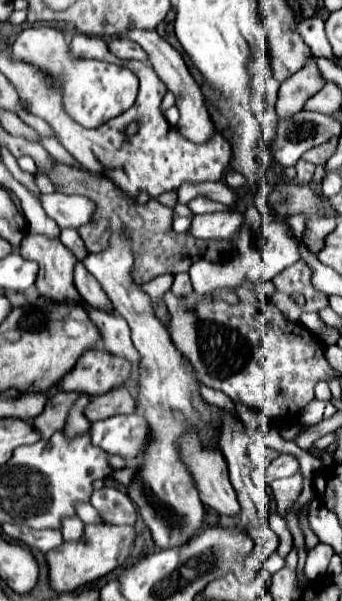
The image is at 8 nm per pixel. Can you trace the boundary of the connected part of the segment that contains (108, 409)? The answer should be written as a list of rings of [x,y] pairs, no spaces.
[[[118,386],[116,390],[110,390],[108,394],[90,398],[90,404],[86,406],[84,414],[90,422],[96,422],[116,414],[134,414],[134,410],[136,410],[134,396],[130,394],[126,386]]]

